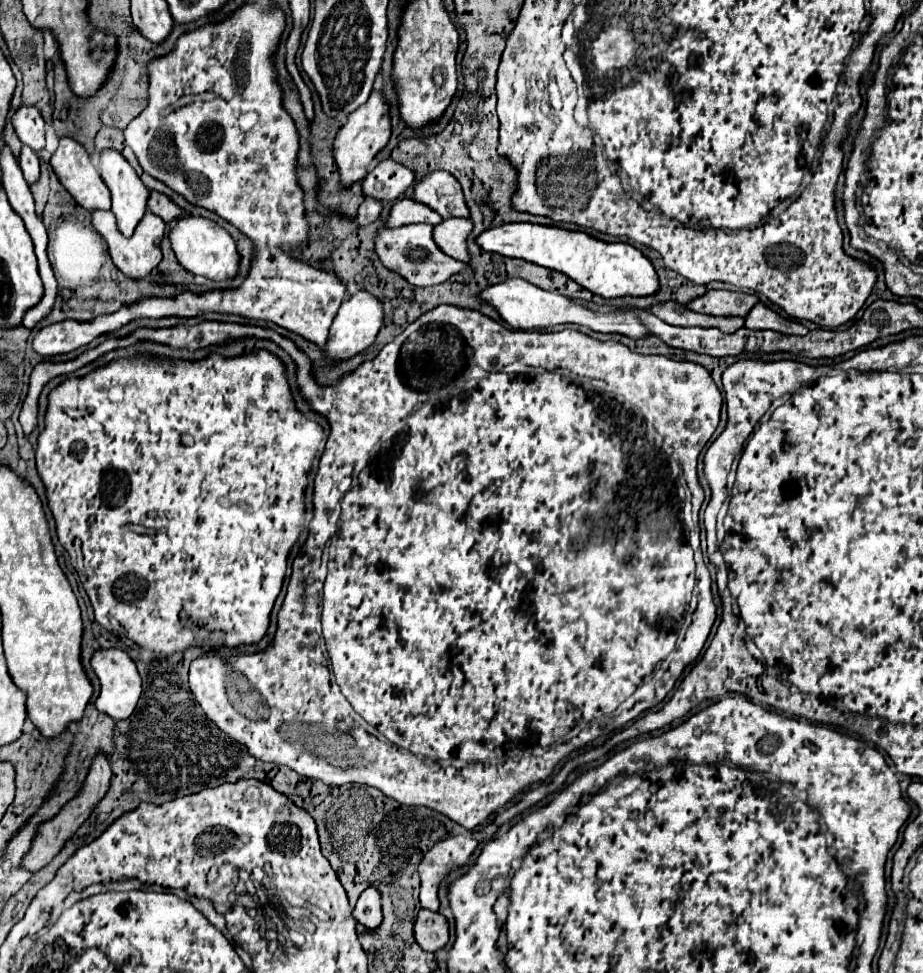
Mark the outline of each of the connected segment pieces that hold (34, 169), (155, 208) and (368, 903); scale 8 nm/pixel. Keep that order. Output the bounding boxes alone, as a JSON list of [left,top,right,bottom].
[[18,147,40,185],[148,193,184,223],[352,887,382,929]]

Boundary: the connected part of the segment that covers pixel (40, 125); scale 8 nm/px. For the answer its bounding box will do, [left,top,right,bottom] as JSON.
[12,107,46,153]

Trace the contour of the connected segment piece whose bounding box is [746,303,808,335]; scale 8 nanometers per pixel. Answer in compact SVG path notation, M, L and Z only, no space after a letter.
M758 303L748 313L746 327L754 329L754 331L770 329L770 331L778 331L778 333L784 333L784 335L806 335L808 333L808 329L802 323L798 323L794 319L780 317L776 311L772 311L770 307L766 307L764 303Z

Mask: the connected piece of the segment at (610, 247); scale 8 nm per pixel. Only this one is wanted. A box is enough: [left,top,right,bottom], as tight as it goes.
[476,223,658,297]

